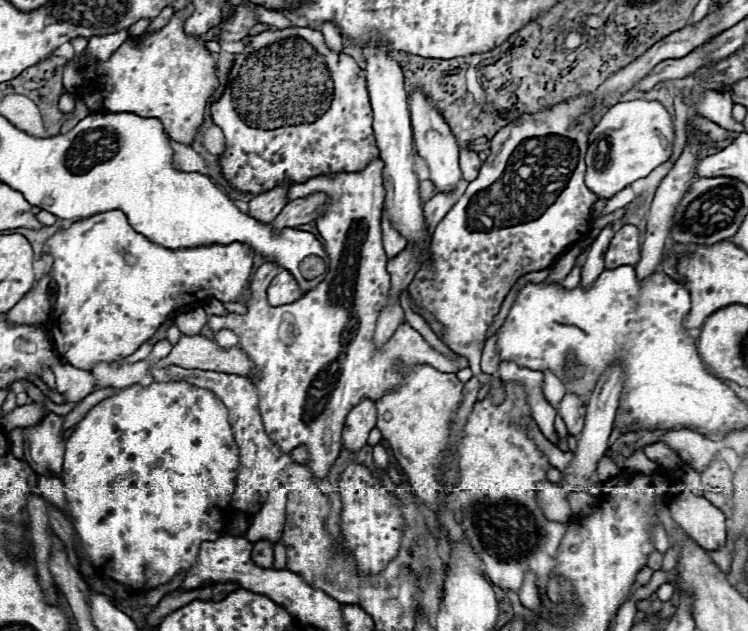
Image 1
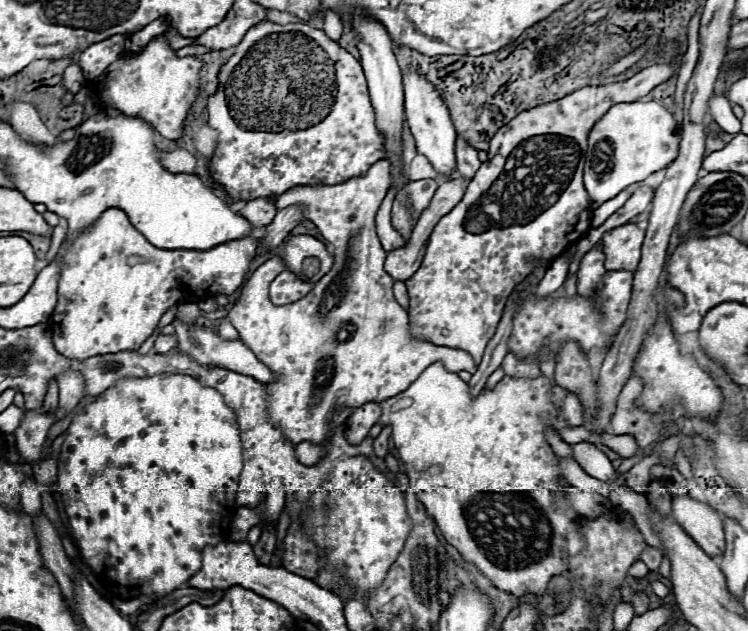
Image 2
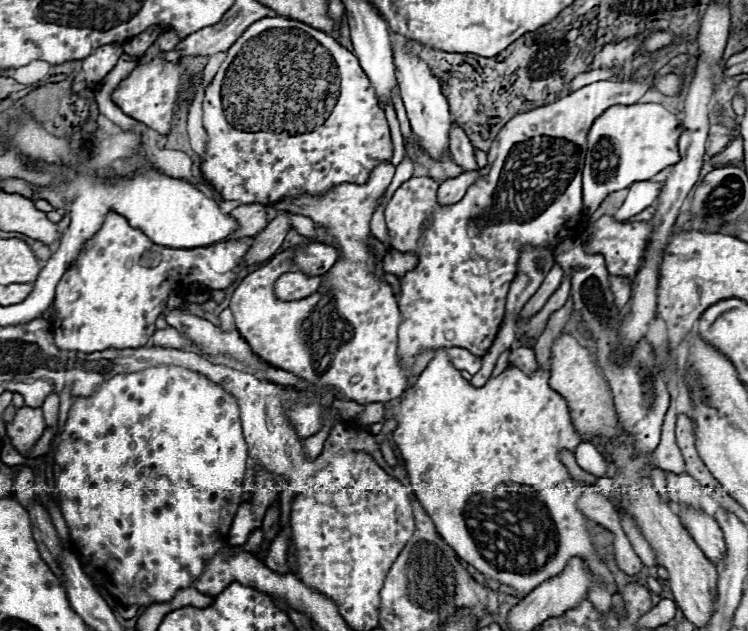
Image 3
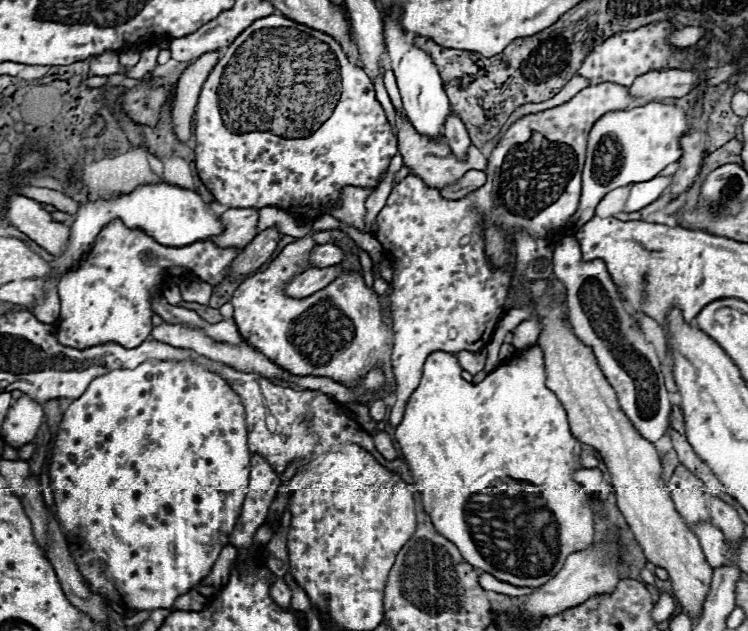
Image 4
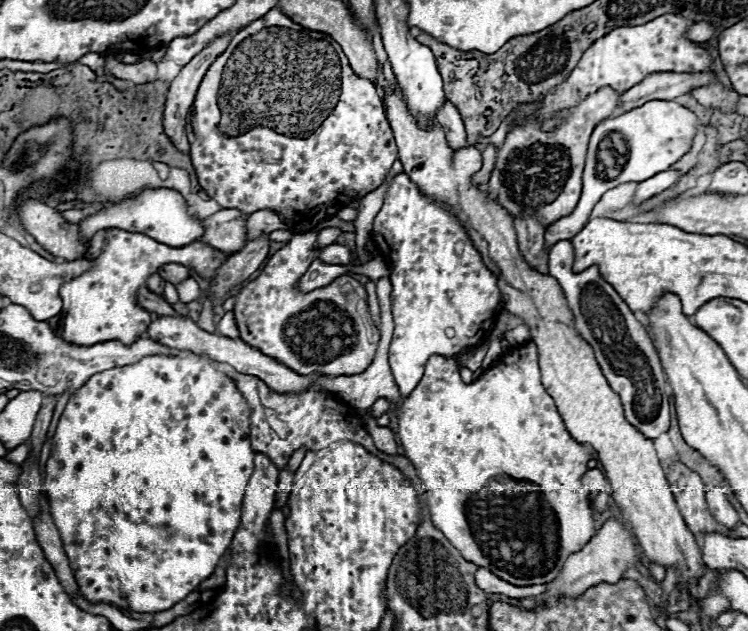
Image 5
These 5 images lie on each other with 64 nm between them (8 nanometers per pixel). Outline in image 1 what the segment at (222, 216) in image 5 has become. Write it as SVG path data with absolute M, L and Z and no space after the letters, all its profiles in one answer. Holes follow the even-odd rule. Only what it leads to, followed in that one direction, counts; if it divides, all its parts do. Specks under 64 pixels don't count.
M278 186L274 190L254 196L248 204L250 206L248 214L262 224L270 224L286 206L286 192L288 192L288 186Z

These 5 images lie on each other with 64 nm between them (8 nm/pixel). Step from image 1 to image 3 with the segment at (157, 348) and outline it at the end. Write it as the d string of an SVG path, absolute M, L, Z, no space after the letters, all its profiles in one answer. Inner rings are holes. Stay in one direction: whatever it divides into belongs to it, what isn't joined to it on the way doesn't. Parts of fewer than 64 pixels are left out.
M168 326L164 330L156 330L152 334L152 340L154 340L154 346L164 346L164 348L184 348L186 344L194 346L194 344L186 342L186 338L182 338L182 334L178 334L178 330L174 330L172 326Z

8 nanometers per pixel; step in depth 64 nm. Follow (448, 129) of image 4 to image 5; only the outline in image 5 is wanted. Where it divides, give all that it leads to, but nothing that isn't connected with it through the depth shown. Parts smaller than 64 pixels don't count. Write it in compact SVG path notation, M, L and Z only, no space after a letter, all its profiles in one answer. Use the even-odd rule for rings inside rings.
M444 102L442 108L436 112L436 122L444 128L446 132L446 138L450 142L450 146L454 150L458 148L464 148L466 146L466 132L464 132L464 124L462 124L462 118L456 110L456 106L452 102Z

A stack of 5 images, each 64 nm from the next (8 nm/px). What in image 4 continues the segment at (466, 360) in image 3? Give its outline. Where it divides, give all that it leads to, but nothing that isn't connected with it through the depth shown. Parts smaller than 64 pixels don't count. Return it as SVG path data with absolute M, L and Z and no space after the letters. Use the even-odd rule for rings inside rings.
M484 348L482 352L478 352L478 354L470 354L468 350L462 350L462 352L456 352L454 356L458 358L458 362L460 362L460 366L462 366L464 370L468 370L470 374L476 374L476 372L480 372L480 370L484 368L486 348Z

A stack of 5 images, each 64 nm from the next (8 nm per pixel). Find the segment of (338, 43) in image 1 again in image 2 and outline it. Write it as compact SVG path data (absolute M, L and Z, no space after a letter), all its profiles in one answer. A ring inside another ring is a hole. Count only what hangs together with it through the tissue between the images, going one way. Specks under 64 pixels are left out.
M328 10L324 14L324 32L332 38L332 40L340 40L340 34L342 34L342 20L340 20L340 14L334 12L334 10Z

